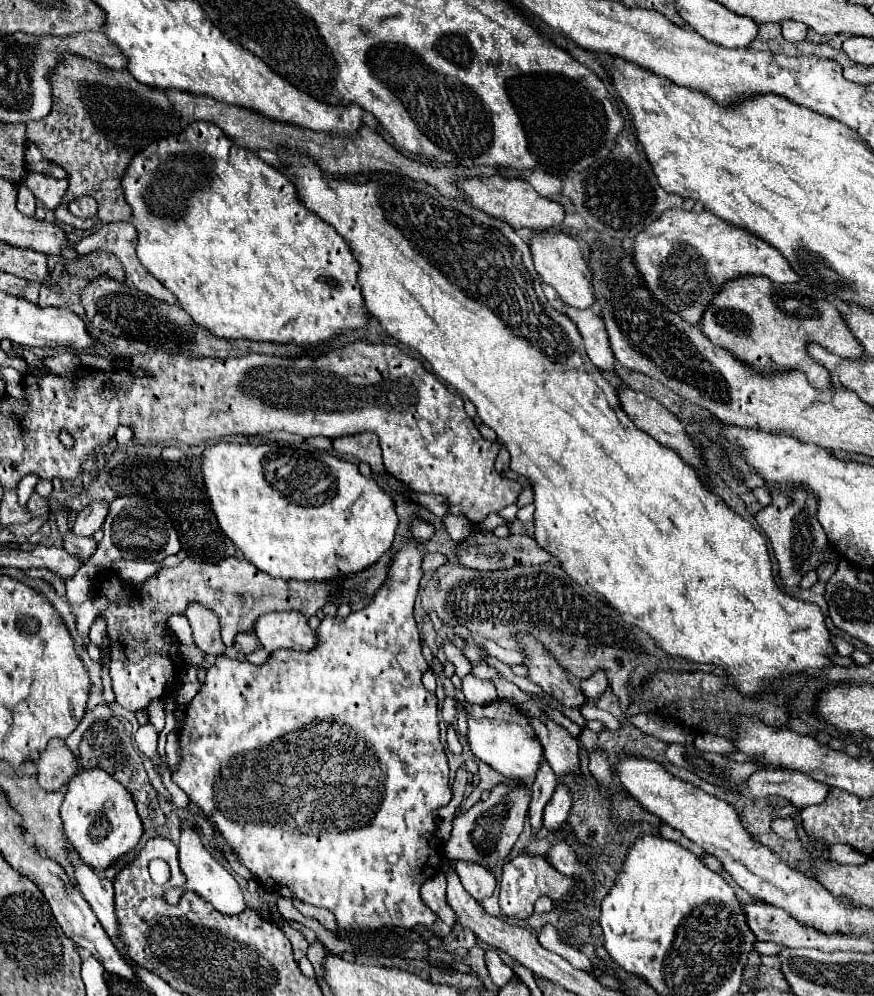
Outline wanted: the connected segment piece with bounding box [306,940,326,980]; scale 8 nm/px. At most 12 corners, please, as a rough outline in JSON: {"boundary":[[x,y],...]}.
{"boundary":[[311,943],[306,956],[318,980],[323,979],[324,946]]}

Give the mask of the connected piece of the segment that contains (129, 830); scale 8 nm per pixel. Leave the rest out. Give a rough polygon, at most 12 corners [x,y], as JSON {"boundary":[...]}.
{"boundary":[[81,770],[61,804],[63,834],[99,872],[143,836],[131,794]]}

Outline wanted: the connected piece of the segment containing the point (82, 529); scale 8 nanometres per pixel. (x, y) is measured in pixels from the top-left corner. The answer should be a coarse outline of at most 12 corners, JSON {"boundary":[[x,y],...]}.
{"boundary":[[95,502],[77,516],[71,532],[93,536],[103,526],[107,506]]}

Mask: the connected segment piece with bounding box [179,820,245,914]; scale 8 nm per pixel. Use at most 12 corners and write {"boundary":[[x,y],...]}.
{"boundary":[[181,820],[185,890],[221,914],[243,912],[235,878]]}

